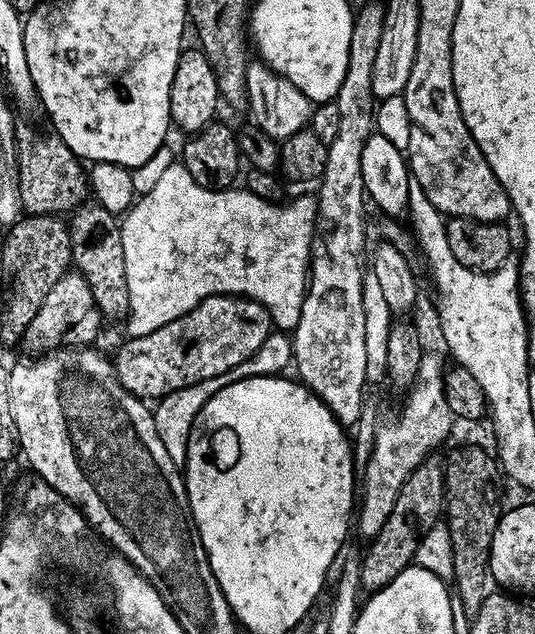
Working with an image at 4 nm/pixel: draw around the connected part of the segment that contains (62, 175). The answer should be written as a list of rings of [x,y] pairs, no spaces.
[[[21,126],[16,141],[16,161],[20,168],[20,205],[27,214],[71,213],[89,198],[85,164],[61,139],[39,139],[30,128]]]

